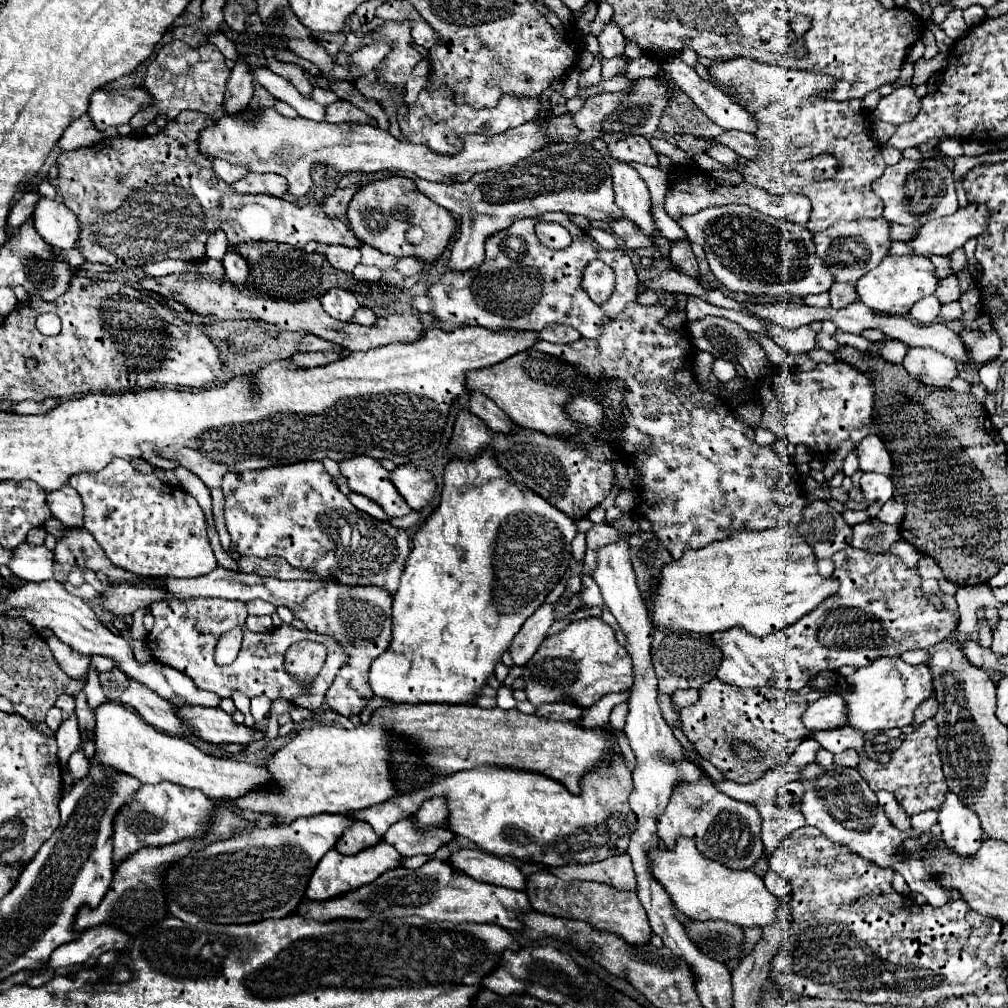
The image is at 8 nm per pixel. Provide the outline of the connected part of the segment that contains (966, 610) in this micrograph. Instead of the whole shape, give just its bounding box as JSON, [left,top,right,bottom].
[956,584,1000,634]

